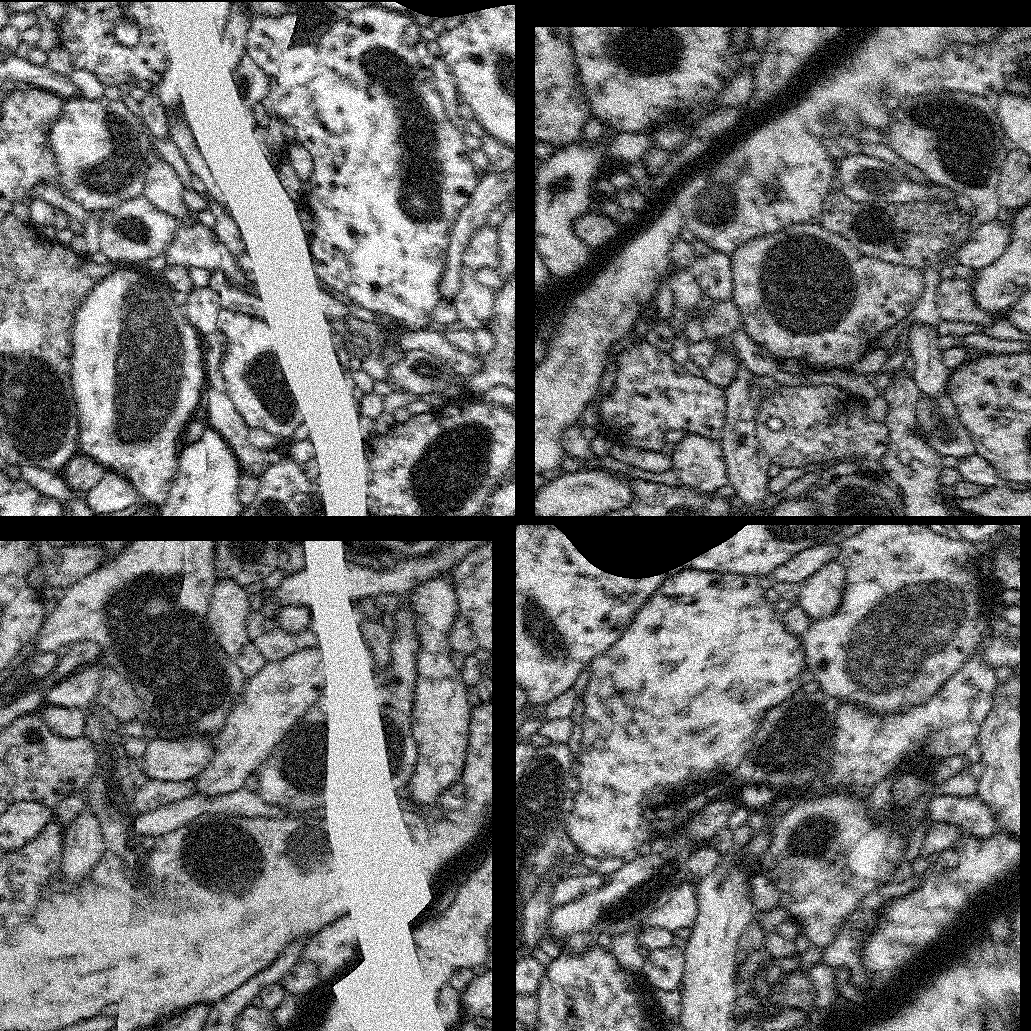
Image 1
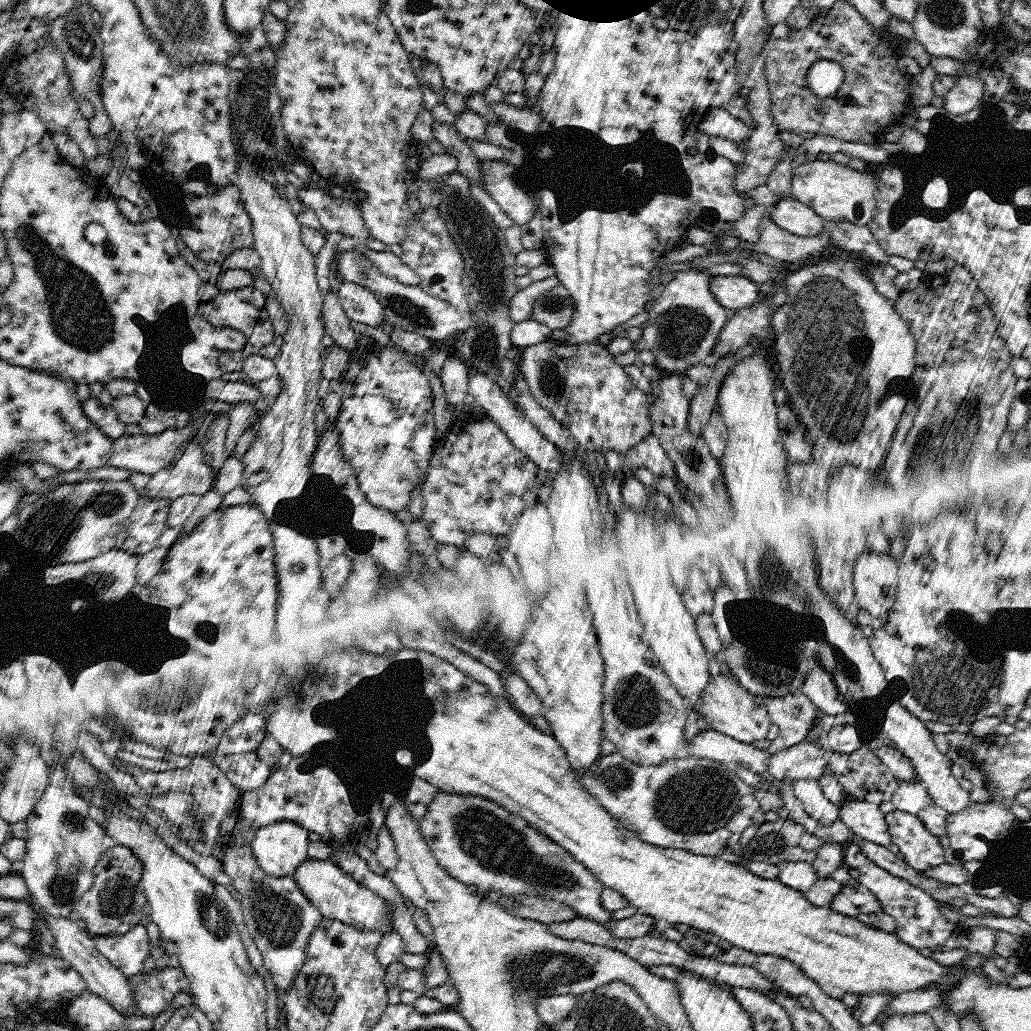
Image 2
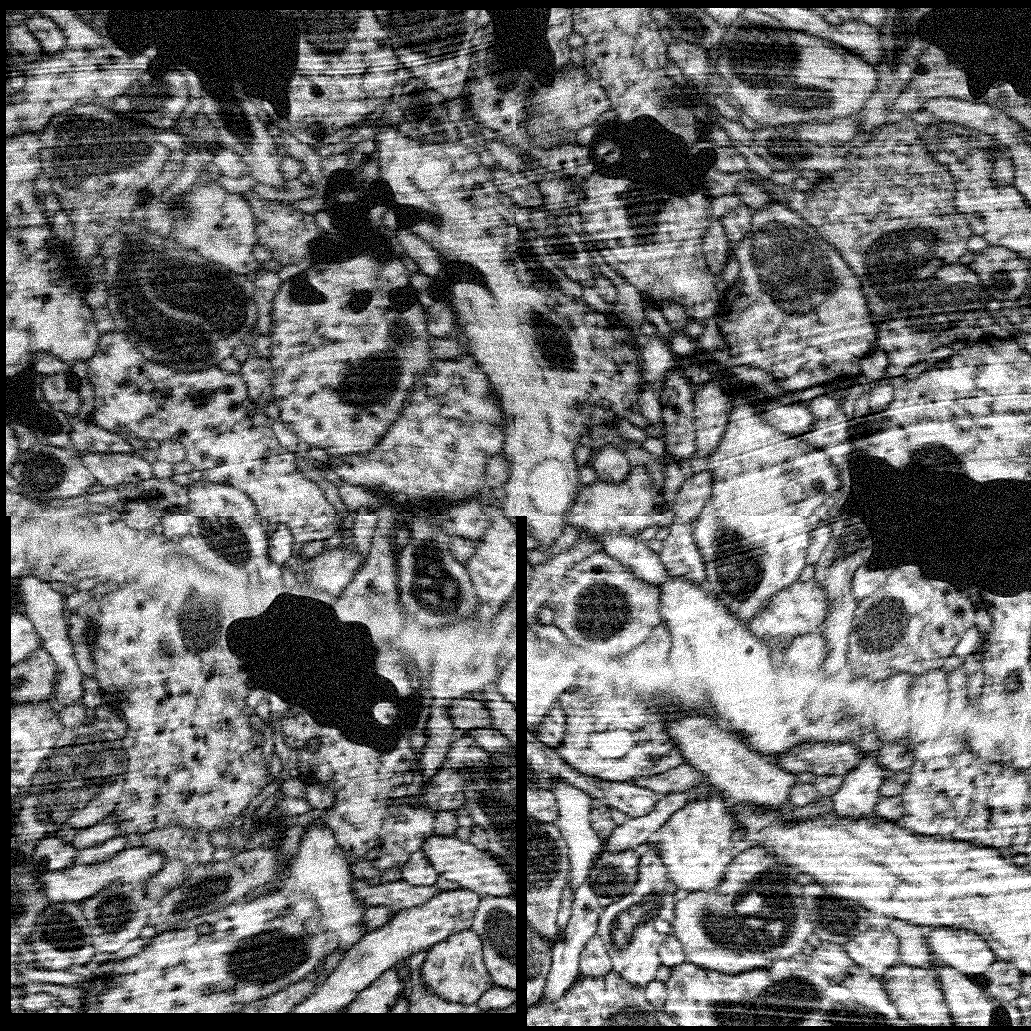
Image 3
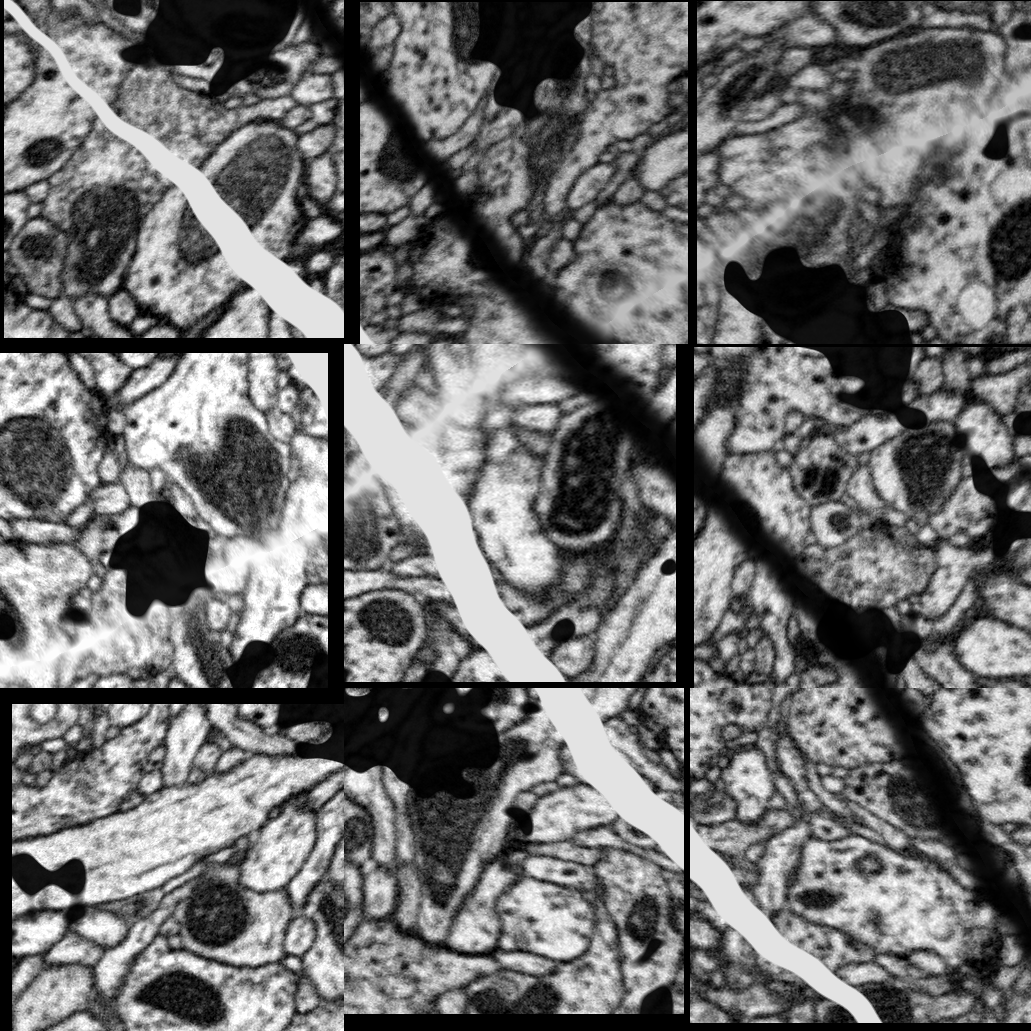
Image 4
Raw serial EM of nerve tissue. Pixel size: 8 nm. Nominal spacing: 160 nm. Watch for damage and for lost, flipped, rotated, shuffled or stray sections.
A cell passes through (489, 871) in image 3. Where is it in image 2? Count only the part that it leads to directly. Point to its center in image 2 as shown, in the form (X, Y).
(336, 895)

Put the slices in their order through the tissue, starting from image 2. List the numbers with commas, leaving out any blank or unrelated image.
2, 1, 4, 3

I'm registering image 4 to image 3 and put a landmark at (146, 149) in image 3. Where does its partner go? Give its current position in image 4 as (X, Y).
(895, 59)

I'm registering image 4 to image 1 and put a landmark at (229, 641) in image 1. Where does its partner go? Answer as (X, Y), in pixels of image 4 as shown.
(265, 427)

